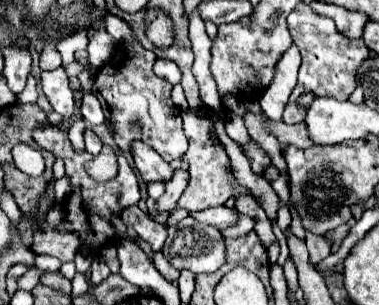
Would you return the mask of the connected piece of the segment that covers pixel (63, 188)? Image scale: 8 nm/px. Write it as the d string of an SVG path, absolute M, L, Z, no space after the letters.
M65 175L60 180L54 182L54 194L58 202L66 200L65 196L69 195L70 189L69 177Z

